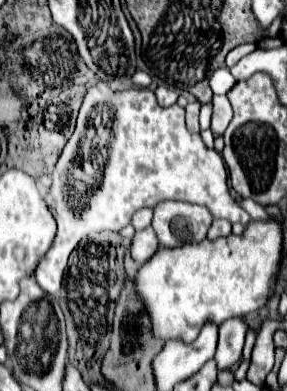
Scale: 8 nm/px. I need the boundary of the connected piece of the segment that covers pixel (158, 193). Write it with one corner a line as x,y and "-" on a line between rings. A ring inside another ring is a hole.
103,82
91,86
83,98
75,132
53,168
53,184
47,194
47,206
57,220
57,238
35,270
37,284
47,294
55,296
61,290
67,274
67,258
85,236
103,230
119,232
129,224
135,210
153,208
161,200
185,200
201,204
209,208
213,218
227,218
231,224
247,224
247,220
251,220
249,214
229,194
227,168
221,154
207,148
199,134
191,134
185,128
185,110
181,106
173,104
169,108
161,108
155,100
155,94
147,88
111,92
111,88
-
103,103
115,110
111,150
108,151
105,162
104,177
92,188
89,208
85,212
75,212
67,202
67,194
71,188
69,170
79,166
79,140
85,136
86,126
91,121
96,106

